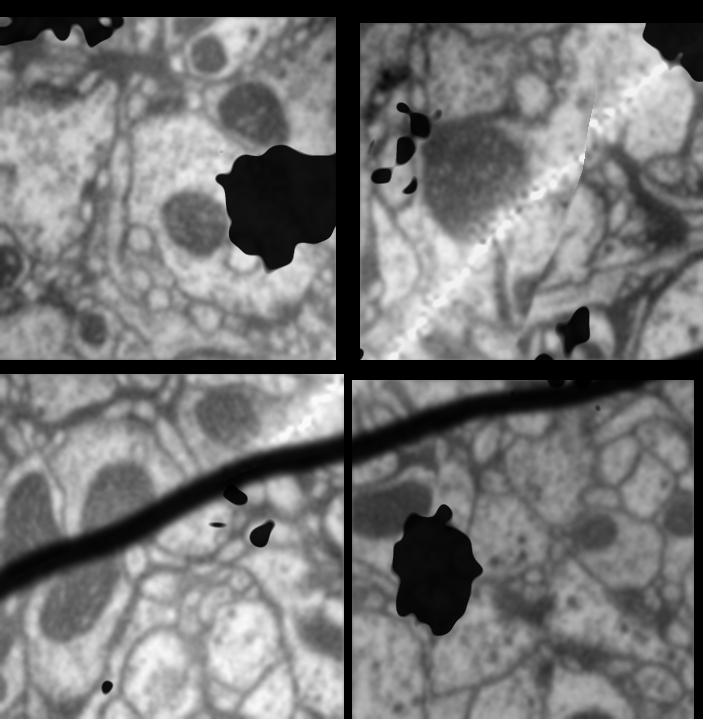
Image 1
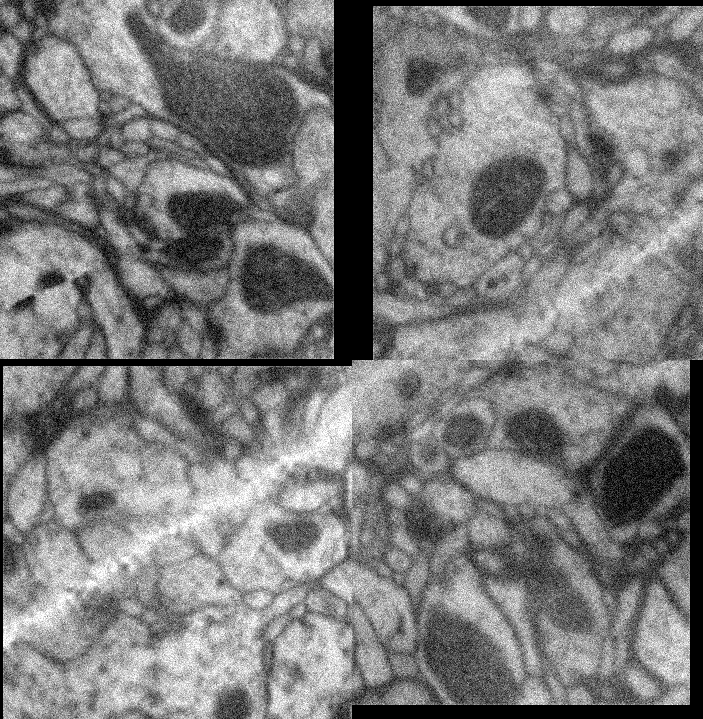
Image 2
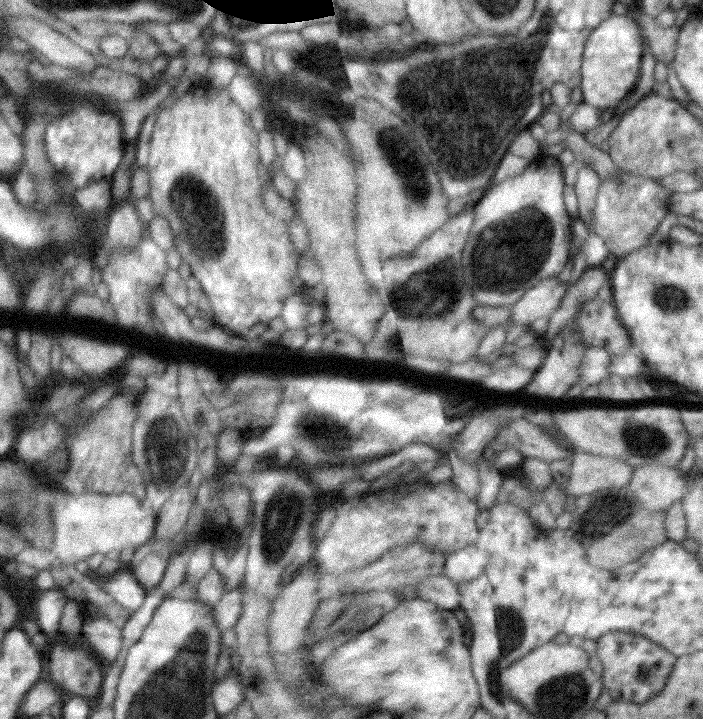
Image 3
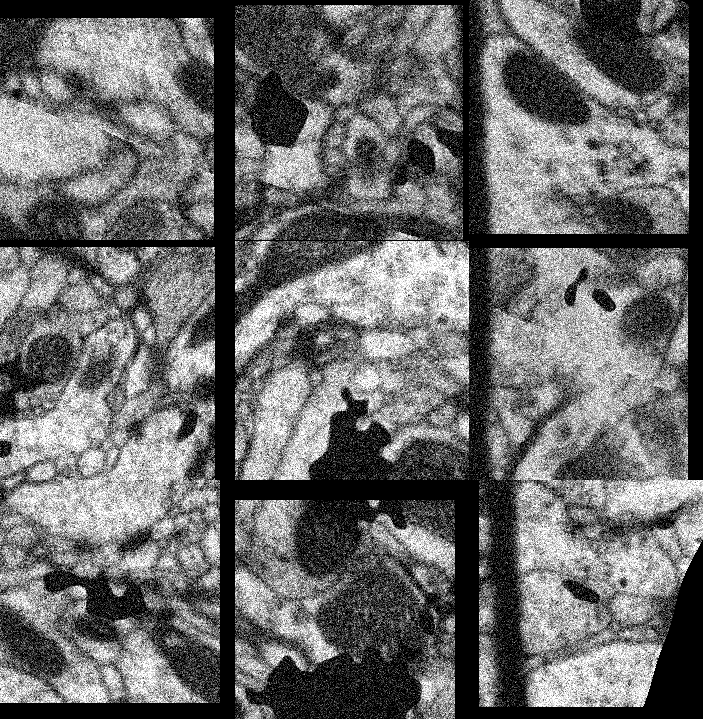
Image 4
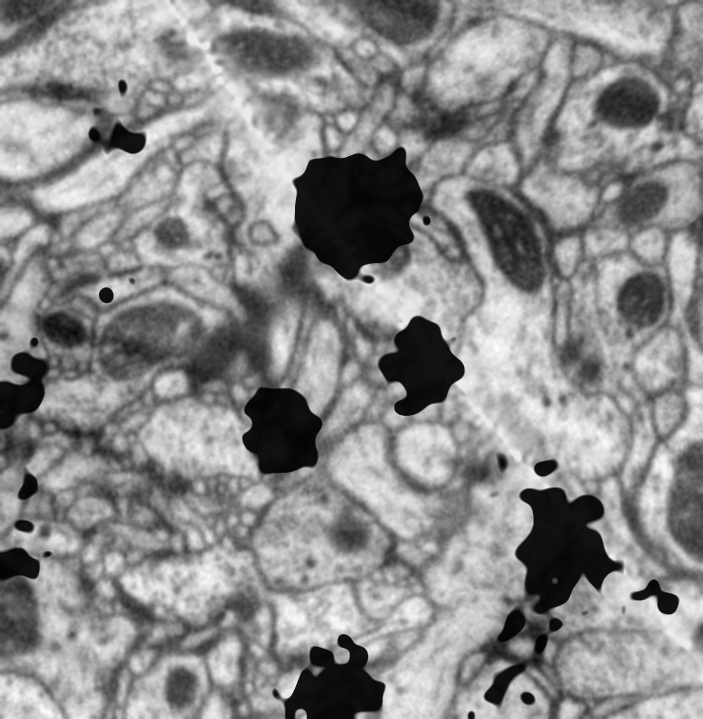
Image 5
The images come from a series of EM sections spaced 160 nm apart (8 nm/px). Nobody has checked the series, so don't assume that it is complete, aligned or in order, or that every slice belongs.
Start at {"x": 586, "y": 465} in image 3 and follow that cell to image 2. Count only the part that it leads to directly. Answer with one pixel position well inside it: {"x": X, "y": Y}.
{"x": 102, "y": 541}

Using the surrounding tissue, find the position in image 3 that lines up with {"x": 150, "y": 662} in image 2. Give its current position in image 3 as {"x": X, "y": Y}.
{"x": 556, "y": 574}

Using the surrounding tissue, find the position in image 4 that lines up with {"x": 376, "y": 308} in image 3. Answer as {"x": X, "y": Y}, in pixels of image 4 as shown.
{"x": 294, "y": 446}

